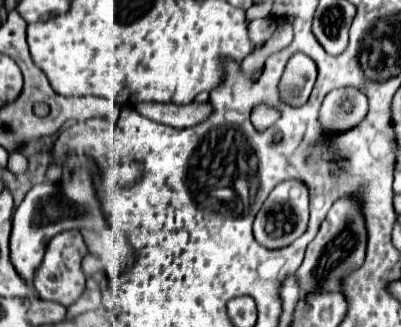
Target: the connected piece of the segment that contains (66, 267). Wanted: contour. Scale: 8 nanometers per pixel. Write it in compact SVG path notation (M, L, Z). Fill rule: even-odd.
M77 229L55 235L47 245L45 259L35 275L35 289L37 289L39 297L47 299L47 301L57 301L65 307L73 305L79 299L79 295L85 291L85 275L81 271L81 261L85 257L85 253L87 253L87 247Z

